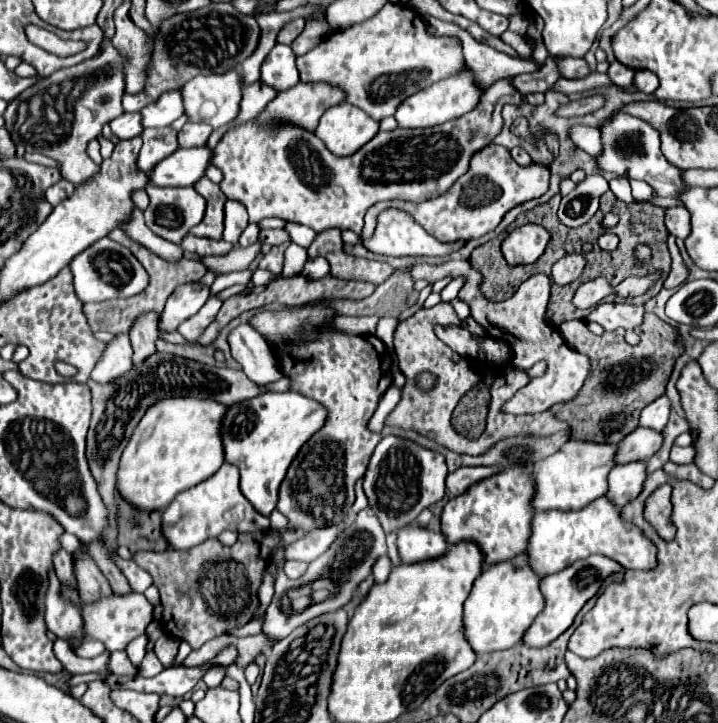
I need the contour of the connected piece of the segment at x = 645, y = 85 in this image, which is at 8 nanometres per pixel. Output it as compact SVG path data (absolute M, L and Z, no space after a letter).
M638 70L634 74L634 86L646 94L652 94L658 88L658 80L650 70Z

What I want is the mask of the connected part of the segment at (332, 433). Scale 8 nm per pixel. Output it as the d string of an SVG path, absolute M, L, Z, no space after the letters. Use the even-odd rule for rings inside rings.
M314 302L294 310L260 310L256 316L250 318L250 326L274 346L280 370L284 376L290 378L290 390L320 402L328 412L324 426L300 448L300 452L292 460L286 478L282 480L280 500L276 506L290 520L290 526L302 528L306 532L326 526L340 526L346 520L348 510L354 504L354 482L360 476L364 476L368 460L376 444L380 442L380 434L368 432L366 422L376 410L380 396L390 386L390 364L382 364L384 344L376 336L354 336L336 330L334 326L330 326L330 322L336 316L338 312L332 306ZM306 324L310 324L316 330L316 336L310 342L302 338L298 340Z

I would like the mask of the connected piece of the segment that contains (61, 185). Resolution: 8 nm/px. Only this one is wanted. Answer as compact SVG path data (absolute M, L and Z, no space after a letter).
M60 180L58 184L54 184L54 186L50 186L48 190L46 190L46 200L52 204L52 206L56 206L60 200L64 200L64 198L68 198L68 196L72 196L72 192L74 192L74 186L68 182L68 180Z

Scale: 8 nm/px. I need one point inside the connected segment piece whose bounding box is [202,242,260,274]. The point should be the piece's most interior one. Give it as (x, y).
(238, 258)

